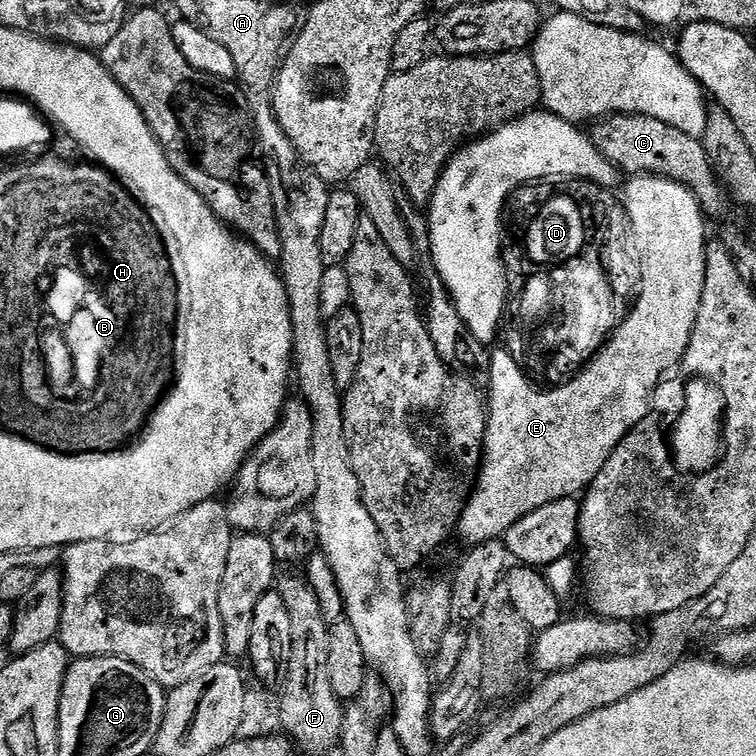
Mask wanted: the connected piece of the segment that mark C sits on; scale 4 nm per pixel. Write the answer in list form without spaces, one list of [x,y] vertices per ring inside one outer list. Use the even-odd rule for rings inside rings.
[[[618,112],[597,119],[591,128],[594,146],[598,146],[601,154],[614,167],[619,168],[621,173],[661,176],[678,182],[692,191],[709,217],[719,214],[722,185],[710,166],[710,158],[706,158],[703,139],[690,138],[690,134],[682,134],[682,130],[677,130],[666,122],[658,122],[658,118],[650,118],[637,112]]]

